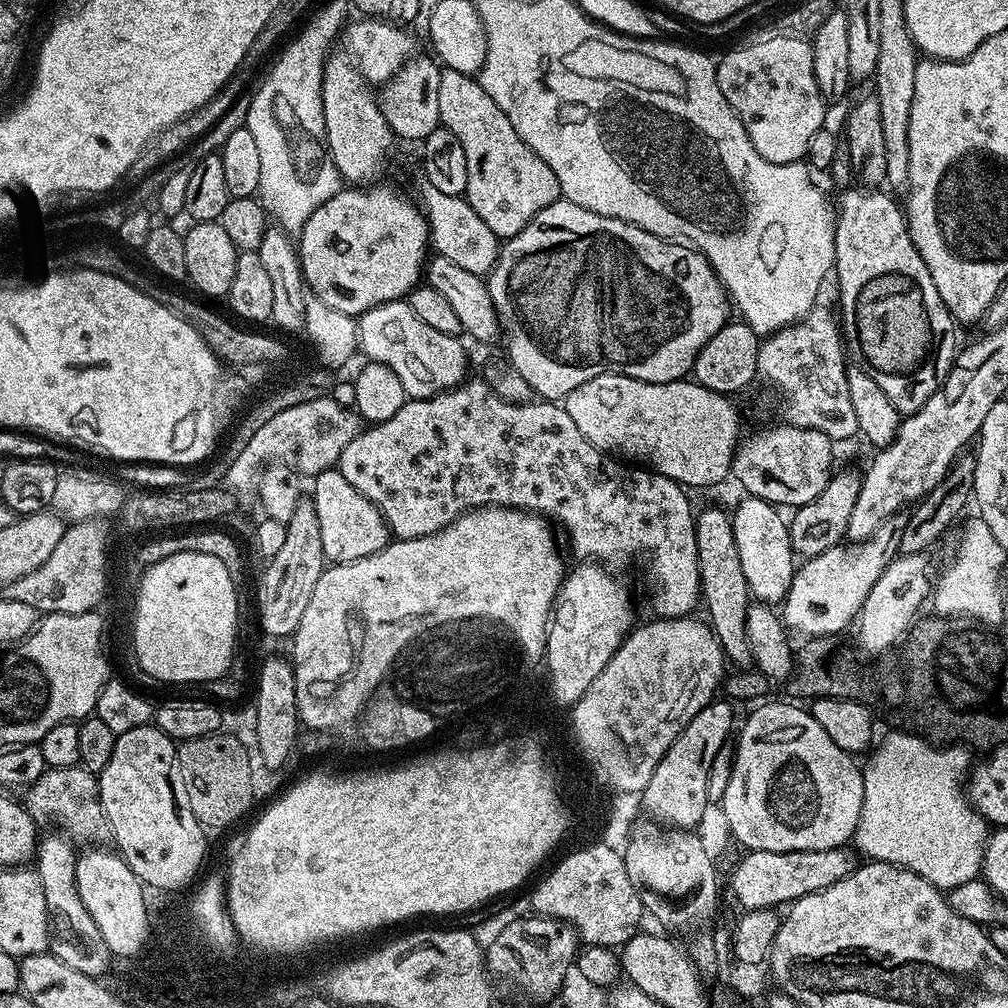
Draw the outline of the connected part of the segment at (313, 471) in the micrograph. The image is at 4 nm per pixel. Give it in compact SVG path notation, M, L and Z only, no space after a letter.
M330 398L304 401L301 405L282 410L250 438L242 454L229 466L223 483L236 494L251 484L253 487L269 459L268 455L287 464L301 477L315 478L319 472L326 471L339 461L342 450L346 450L346 445L358 438L361 430L362 417L359 412L344 408Z

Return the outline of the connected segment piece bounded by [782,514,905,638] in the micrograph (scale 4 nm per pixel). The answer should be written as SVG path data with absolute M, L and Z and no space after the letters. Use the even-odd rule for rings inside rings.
M903 515L891 516L886 523L878 526L870 540L851 544L841 542L822 554L805 559L797 567L790 590L782 601L785 625L793 633L801 632L801 637L809 638L832 636L842 631L851 620L853 623L859 617L860 607L866 602L870 590L874 590L874 582L882 578L888 563L896 559L904 522Z

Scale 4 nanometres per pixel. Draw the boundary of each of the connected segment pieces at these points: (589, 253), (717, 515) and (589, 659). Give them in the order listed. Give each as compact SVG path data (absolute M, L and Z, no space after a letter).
M563 198L554 201L550 206L546 206L546 210L539 212L522 231L507 237L503 241L500 256L497 258L495 266L492 267L492 271L488 273L486 283L492 305L497 310L503 309L503 327L508 329L515 326L515 308L517 308L520 311L521 318L526 323L532 324L533 330L540 335L541 342L552 351L552 356L544 356L541 360L532 356L529 358L528 364L522 362L516 364L518 374L522 374L522 378L526 378L526 382L532 387L533 393L548 402L563 401L564 397L570 394L570 390L582 386L582 382L586 382L590 378L601 376L604 372L617 372L619 376L629 376L630 378L638 378L642 382L654 382L655 384L683 380L691 373L692 365L696 363L702 346L706 346L706 342L710 342L710 338L714 338L714 334L718 334L718 330L722 330L722 326L729 323L730 320L730 316L728 316L728 308L730 312L728 294L719 278L716 277L716 272L710 266L710 262L701 252L697 252L687 243L673 242L663 236L650 234L638 226L626 223L624 220L594 214L594 210L586 210L582 206Z
M704 508L695 513L696 545L700 563L700 591L703 607L708 607L707 623L715 632L725 657L744 666L752 660L752 650L746 634L746 610L750 593L742 562L738 559L738 545L734 542L731 515L720 508Z
M580 562L577 568L567 573L564 583L556 593L556 603L548 622L548 643L546 645L546 680L552 696L560 704L574 706L586 694L588 687L602 674L606 662L619 650L624 637L637 623L632 613L632 596L620 580L611 576L609 569L600 562Z

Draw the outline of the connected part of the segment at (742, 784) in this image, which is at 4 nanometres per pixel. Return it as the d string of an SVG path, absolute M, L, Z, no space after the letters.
M764 704L761 708L756 708L748 716L748 721L744 725L739 725L738 736L740 741L735 741L734 755L732 758L732 773L730 782L726 782L726 794L722 801L724 807L724 820L728 823L728 828L732 831L737 842L741 844L741 849L761 852L770 850L771 852L797 852L798 850L830 850L831 848L845 847L855 837L858 818L862 814L862 798L864 797L864 773L861 765L855 764L853 757L812 716L811 711L795 708L792 704Z

